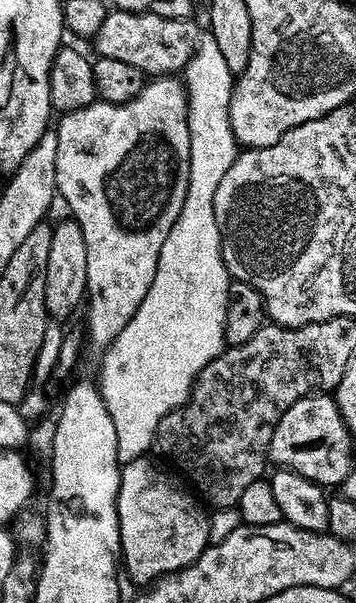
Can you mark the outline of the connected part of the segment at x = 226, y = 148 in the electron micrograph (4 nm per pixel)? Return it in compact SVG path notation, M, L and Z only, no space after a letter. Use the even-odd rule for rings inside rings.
M208 32L198 33L197 47L187 60L183 71L185 95L187 96L187 128L191 136L191 168L187 196L183 200L183 208L171 224L171 232L167 232L167 240L159 243L161 251L155 268L155 280L151 280L151 288L147 288L147 296L143 296L143 304L131 316L127 328L115 336L115 340L104 351L101 358L101 378L99 385L105 401L107 412L111 412L111 420L115 424L117 437L117 460L124 464L144 458L154 449L157 440L159 420L167 416L167 412L177 410L189 399L193 380L208 362L215 360L225 349L225 317L229 303L229 269L221 255L221 237L219 224L215 220L215 191L219 188L219 180L227 173L227 168L237 158L239 147L231 132L231 96L235 75L227 68L215 41L215 36Z

